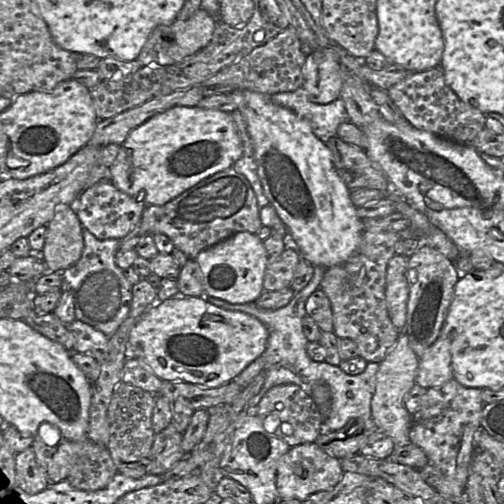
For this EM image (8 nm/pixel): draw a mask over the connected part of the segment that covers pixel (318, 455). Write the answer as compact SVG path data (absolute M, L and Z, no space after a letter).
M315 442L291 447L277 461L276 488L279 500L306 500L314 493L334 488L343 474L340 460L327 454Z

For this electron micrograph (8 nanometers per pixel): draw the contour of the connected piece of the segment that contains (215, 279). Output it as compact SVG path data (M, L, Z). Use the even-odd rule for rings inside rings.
M239 232L201 251L195 258L202 273L204 297L231 304L253 303L264 291L264 276L269 255L256 234Z

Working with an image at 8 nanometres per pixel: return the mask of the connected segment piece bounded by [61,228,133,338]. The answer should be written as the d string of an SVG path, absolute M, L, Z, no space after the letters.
M85 228L83 240L84 249L78 262L61 272L63 289L68 289L73 295L75 320L90 325L110 338L129 316L133 285L126 278L125 270L115 262L120 240L99 240Z

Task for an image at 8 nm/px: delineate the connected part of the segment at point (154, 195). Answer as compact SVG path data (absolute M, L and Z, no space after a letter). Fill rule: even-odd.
M178 106L171 108L165 112L156 114L129 133L126 140L120 147L120 151L116 157L115 162L112 166L109 167L112 175L111 182L121 192L131 196L138 201L144 202L146 205L161 206L178 197L184 191L194 187L199 182L215 175L216 173L232 167L232 165L242 156L242 153L242 142L237 132L237 127L235 125L233 117L230 113L220 110L204 109L199 106Z

